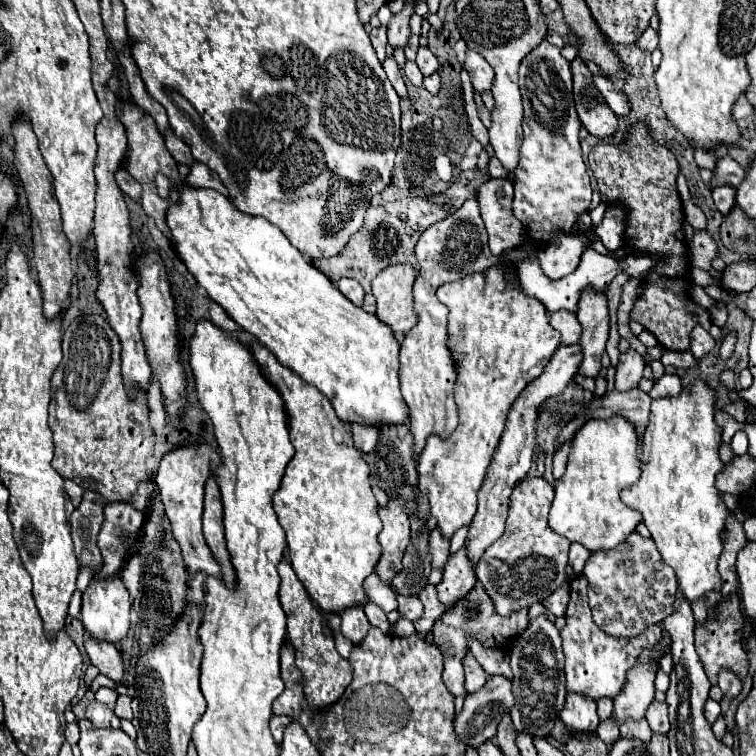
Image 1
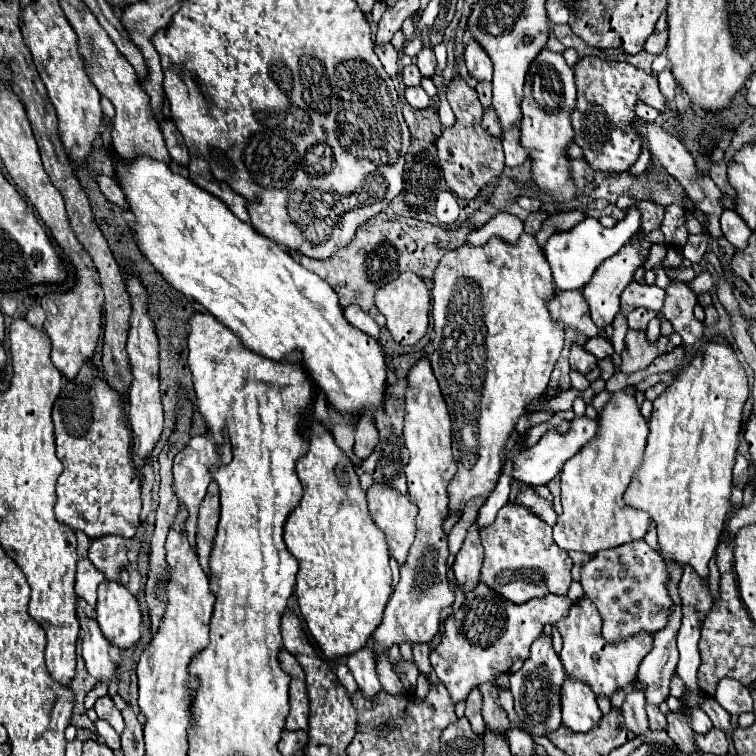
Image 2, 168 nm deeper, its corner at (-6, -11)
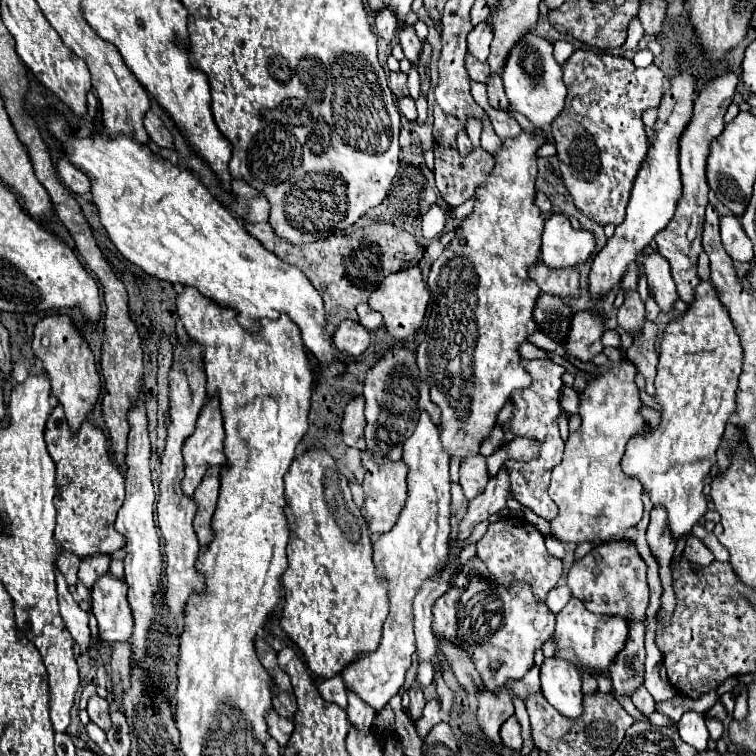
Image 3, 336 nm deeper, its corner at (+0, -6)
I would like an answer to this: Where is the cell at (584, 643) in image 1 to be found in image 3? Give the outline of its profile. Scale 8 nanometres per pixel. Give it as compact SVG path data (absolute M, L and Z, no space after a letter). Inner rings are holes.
M571 599L563 607L563 611L557 613L557 625L555 625L557 645L573 649L583 669L591 675L599 675L599 673L607 675L609 663L615 659L615 655L625 645L627 633L629 633L629 625L625 619L615 617L615 615L595 615L587 611L579 599Z

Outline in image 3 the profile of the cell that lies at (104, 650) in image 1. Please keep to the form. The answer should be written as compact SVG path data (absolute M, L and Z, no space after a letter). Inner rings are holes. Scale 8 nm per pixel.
M55 569L55 581L57 581L57 593L59 593L59 609L61 609L61 617L63 623L67 627L67 631L71 633L71 637L75 639L75 643L85 651L91 635L89 635L89 617L87 613L77 605L77 601L73 599L69 585L65 581L65 577L61 575L59 569Z

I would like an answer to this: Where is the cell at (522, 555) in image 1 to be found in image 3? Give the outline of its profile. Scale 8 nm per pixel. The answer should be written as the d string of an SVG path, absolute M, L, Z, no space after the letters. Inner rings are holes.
M501 517L497 523L491 523L485 537L477 543L477 557L485 561L489 573L497 577L499 583L513 585L513 583L523 581L531 585L531 591L539 601L547 599L547 593L557 585L557 581L563 575L561 559L553 557L545 549L543 535L531 523L523 519Z

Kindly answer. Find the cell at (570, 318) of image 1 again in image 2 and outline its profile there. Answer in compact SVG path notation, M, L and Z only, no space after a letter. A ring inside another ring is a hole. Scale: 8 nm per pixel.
M555 292L555 298L551 300L551 318L555 322L563 322L565 328L571 328L583 336L601 336L597 332L587 304L583 304L581 292Z

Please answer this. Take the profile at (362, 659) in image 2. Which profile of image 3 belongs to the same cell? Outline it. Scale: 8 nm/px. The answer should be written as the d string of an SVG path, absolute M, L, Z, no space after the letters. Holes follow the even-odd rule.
M349 695L347 719L353 727L357 727L359 733L369 733L375 715L373 711L369 711L369 707L365 707L365 703L361 703L361 699L357 699L357 695Z

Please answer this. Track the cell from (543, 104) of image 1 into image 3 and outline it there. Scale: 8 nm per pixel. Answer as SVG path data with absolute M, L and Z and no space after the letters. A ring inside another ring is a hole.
M523 35L505 59L505 67L501 71L501 79L505 85L505 93L509 103L523 113L535 127L551 127L553 119L563 111L567 89L563 85L563 69L553 57L553 43L535 35Z

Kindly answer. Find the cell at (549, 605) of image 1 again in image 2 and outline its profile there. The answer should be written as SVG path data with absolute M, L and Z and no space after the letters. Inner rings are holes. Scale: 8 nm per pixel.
M479 582L467 596L463 606L445 622L445 634L439 646L431 652L431 666L449 690L453 704L467 698L471 686L491 682L499 688L509 686L509 674L527 658L533 640L547 624L557 624L569 614L571 600L567 596L545 596L543 600L531 600L525 604L511 604L497 592L491 592L487 584Z

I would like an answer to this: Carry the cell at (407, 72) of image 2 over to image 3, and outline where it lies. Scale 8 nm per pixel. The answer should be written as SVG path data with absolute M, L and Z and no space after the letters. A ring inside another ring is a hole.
M403 71L389 73L389 89L397 99L405 97L407 95L407 75Z

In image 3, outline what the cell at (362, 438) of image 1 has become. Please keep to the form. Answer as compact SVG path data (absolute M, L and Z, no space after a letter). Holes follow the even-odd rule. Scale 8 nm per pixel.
M355 395L349 401L349 405L345 407L345 415L343 415L343 423L341 423L343 441L349 447L357 447L357 449L365 449L365 437L363 437L365 417L363 417L363 407L365 407L365 397L363 395Z

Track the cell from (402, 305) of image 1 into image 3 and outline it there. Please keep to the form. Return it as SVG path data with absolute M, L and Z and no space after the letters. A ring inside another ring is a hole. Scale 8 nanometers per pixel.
M407 267L403 271L397 271L397 273L389 275L383 281L383 285L369 297L369 307L383 315L385 327L393 337L405 339L405 337L415 335L415 331L423 325L429 297L431 297L431 293L429 293L429 289L423 281L421 269L419 267Z

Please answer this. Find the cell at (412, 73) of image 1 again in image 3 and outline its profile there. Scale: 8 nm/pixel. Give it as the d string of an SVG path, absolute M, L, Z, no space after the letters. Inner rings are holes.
M403 97L397 101L397 107L399 111L409 119L409 121L415 121L417 119L417 111L415 111L415 101L411 97Z

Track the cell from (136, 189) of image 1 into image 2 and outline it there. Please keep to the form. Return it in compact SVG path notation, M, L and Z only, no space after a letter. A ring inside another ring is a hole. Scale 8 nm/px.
M99 176L97 178L97 182L99 182L99 188L101 188L101 192L113 202L113 204L117 204L117 206L121 206L121 208L127 208L127 200L125 200L125 194L123 194L123 190L119 188L119 184L115 182L115 178L109 178L109 176Z

